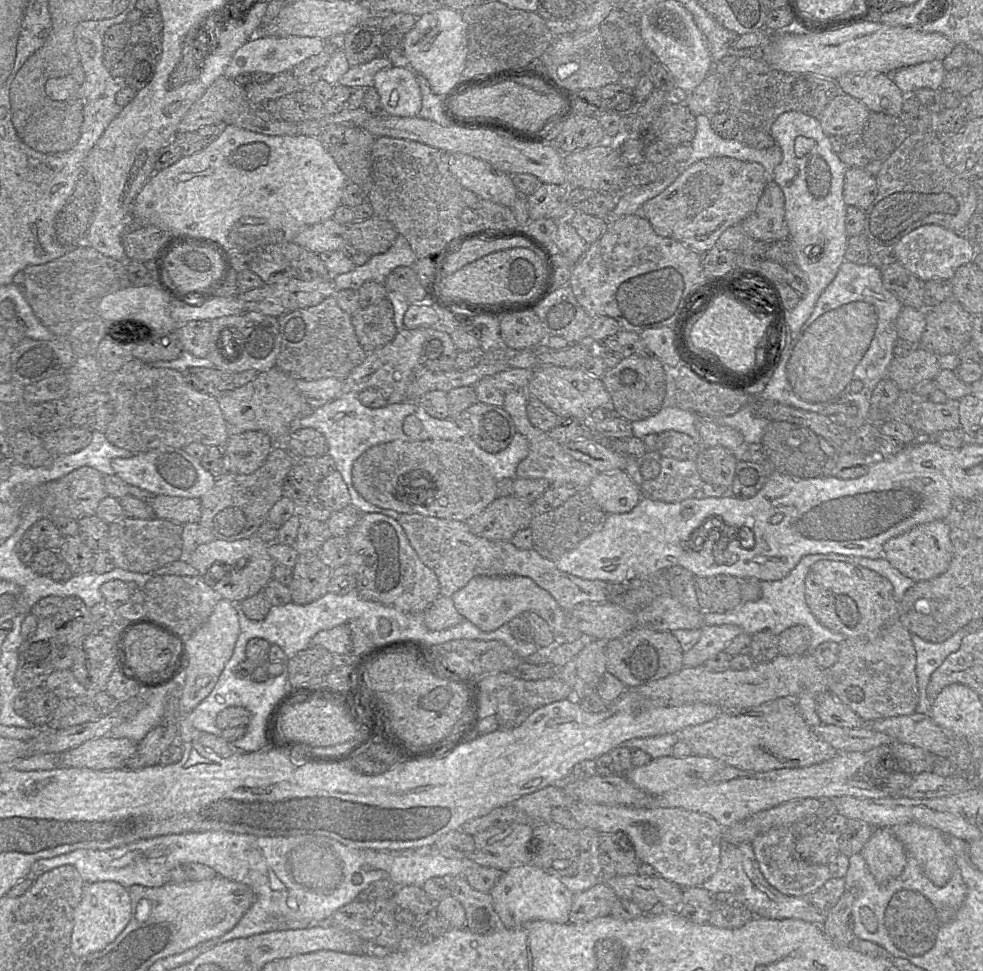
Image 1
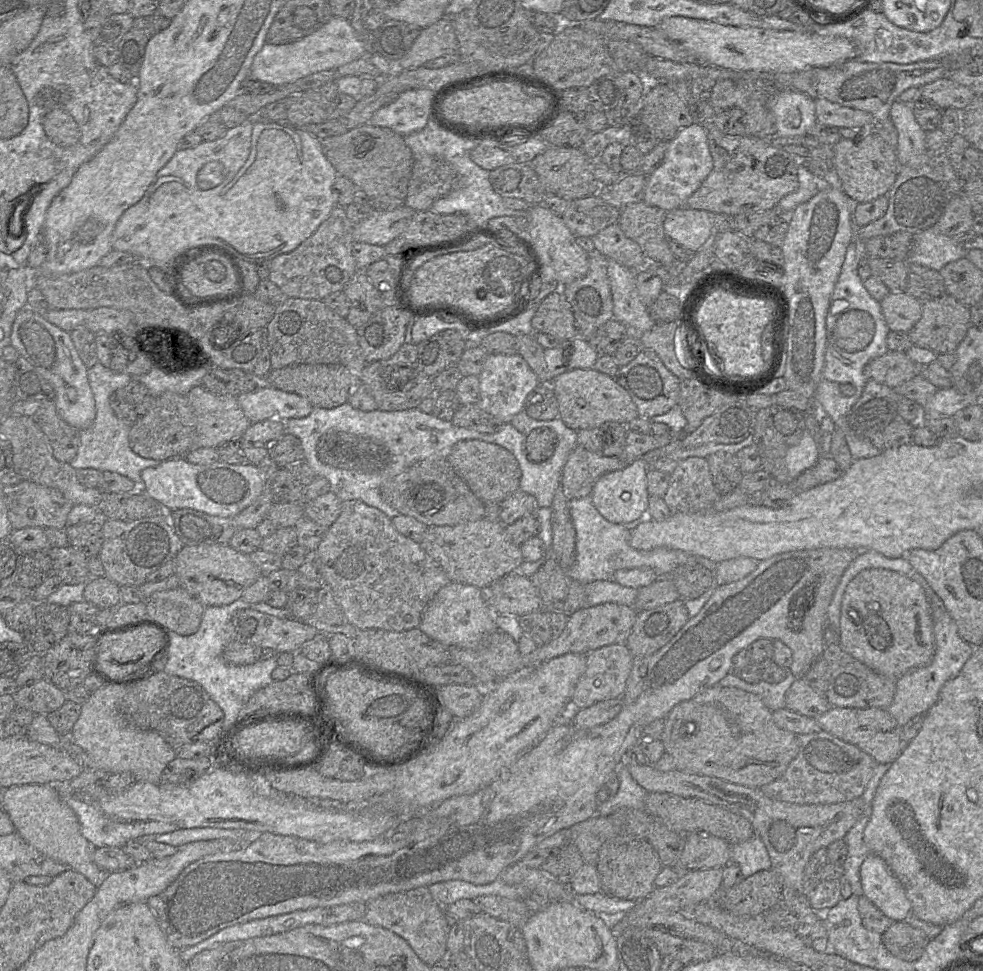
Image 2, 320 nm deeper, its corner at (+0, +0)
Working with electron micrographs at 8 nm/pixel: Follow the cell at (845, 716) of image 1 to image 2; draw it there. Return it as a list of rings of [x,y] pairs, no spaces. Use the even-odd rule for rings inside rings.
[[[804,677],[796,678],[785,694],[785,708],[816,719],[831,707],[826,695],[813,689]]]

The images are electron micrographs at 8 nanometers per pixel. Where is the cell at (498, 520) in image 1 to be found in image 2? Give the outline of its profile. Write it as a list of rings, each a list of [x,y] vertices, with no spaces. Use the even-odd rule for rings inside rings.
[[[484,518],[458,525],[429,526],[420,545],[441,566],[451,582],[480,589],[517,571],[524,561],[520,546],[507,539],[505,525]]]

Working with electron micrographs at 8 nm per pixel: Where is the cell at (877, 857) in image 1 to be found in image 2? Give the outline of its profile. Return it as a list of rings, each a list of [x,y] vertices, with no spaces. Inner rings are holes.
[[[869,854],[861,865],[860,878],[864,895],[887,917],[902,921],[910,915],[905,889],[881,857]]]

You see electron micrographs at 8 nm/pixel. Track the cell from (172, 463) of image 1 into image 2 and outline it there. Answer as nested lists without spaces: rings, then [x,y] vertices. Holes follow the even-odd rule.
[[[175,457],[144,469],[141,478],[142,490],[166,512],[194,509],[213,516],[234,517],[252,504],[263,491],[265,467],[250,463],[228,464],[220,460],[197,465],[185,457]]]

